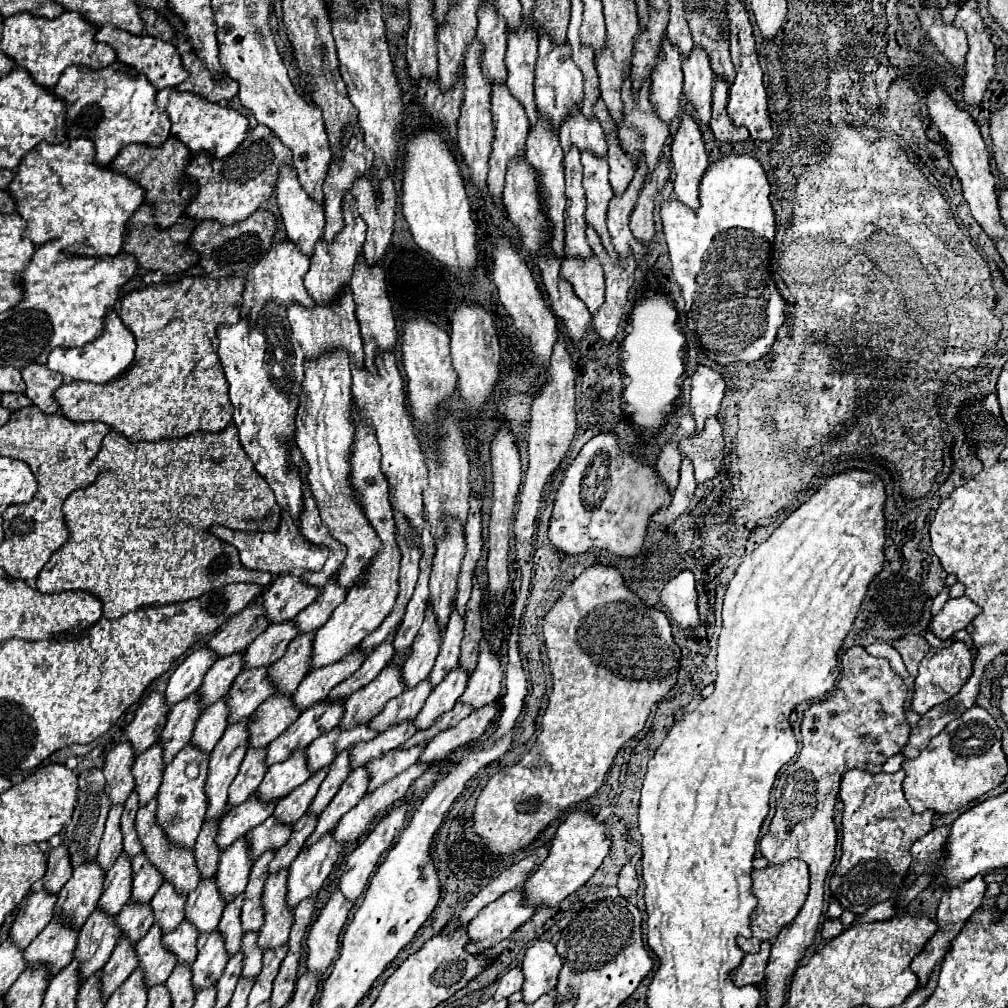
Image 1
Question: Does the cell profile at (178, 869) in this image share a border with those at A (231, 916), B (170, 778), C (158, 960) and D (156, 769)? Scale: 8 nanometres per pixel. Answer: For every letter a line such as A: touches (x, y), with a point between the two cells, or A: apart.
A: apart
B: touches (164, 832)
C: apart
D: touches (148, 802)

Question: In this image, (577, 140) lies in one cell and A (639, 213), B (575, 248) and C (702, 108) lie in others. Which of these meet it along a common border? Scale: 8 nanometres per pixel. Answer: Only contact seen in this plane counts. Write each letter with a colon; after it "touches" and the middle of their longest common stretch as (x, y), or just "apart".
A: apart
B: touches (575, 148)
C: apart

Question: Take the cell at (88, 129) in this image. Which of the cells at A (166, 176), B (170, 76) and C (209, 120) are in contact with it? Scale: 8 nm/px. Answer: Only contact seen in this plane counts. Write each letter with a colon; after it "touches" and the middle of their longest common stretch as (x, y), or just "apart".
A: touches (139, 143)
B: touches (140, 73)
C: touches (164, 111)

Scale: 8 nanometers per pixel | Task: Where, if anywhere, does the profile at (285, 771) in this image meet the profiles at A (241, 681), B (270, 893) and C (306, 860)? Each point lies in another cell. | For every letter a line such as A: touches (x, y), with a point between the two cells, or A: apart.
A: apart
B: apart
C: apart

